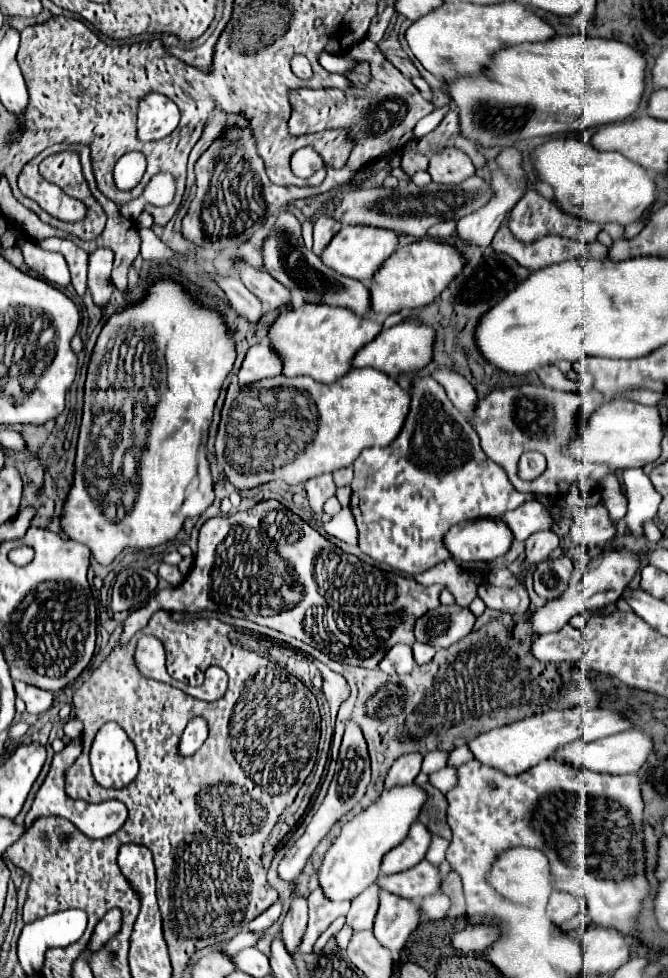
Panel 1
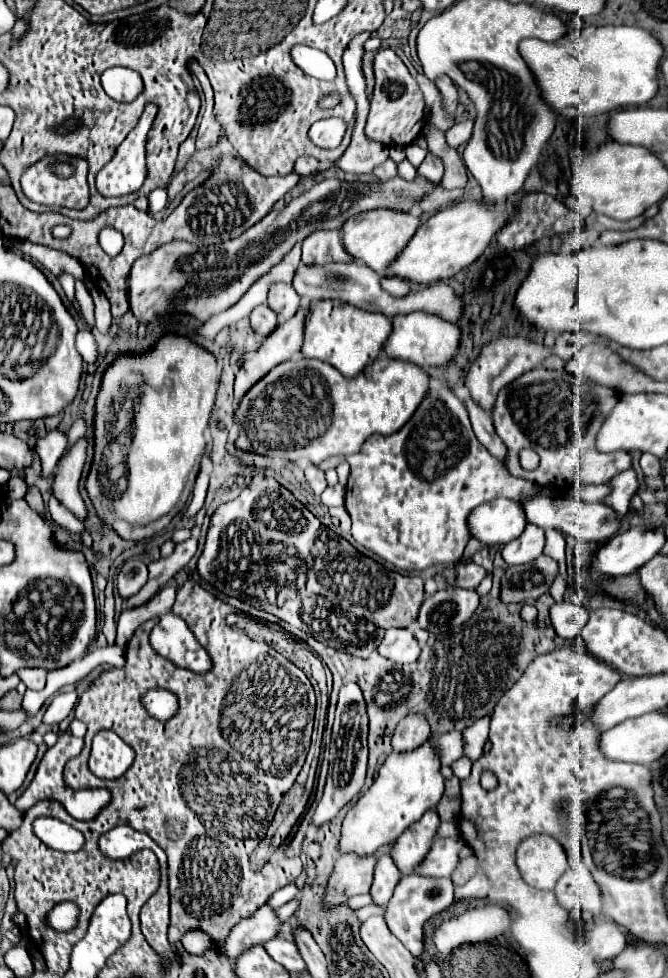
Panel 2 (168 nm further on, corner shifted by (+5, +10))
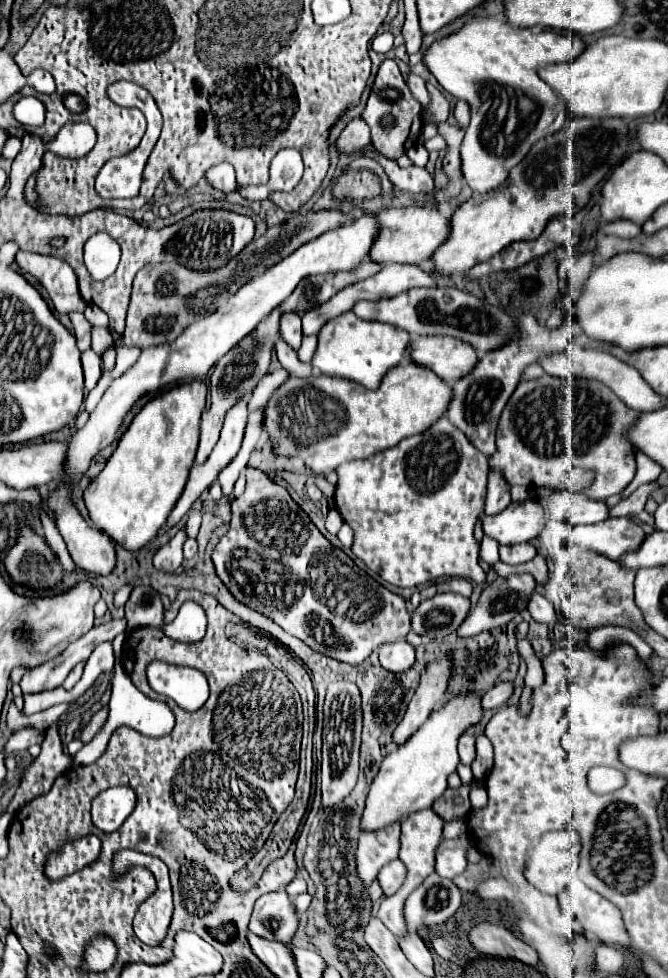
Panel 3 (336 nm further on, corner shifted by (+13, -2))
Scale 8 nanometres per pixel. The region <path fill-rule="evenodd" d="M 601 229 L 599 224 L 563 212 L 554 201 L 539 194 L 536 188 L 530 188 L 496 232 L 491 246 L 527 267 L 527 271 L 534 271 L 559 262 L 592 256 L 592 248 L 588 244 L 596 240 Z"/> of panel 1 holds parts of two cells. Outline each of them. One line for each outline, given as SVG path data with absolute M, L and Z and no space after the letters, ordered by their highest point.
M530 188L530 190L523 194L523 197L517 202L516 206L514 206L514 209L512 209L506 221L509 233L511 233L517 241L525 243L532 243L539 238L555 235L578 240L584 244L590 244L596 240L602 229L599 224L586 222L580 217L563 212L554 201L539 194L536 188Z
M506 220L496 232L491 246L500 253L508 254L521 263L521 266L527 267L527 271L592 256L592 248L588 244L560 236L542 237L532 243L517 241L509 233Z

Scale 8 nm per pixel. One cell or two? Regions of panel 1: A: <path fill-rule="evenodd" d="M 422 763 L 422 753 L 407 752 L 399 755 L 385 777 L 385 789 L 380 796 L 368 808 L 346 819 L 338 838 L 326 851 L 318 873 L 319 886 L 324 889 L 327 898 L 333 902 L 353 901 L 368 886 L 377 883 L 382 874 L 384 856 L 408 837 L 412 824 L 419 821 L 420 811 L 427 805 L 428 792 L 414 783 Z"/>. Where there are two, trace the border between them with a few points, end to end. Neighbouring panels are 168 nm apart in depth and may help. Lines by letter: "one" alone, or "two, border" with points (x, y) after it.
A: two, border (413, 783), (394, 784), (385, 789)

